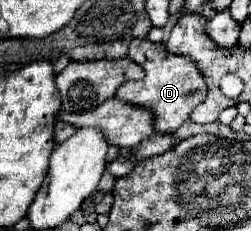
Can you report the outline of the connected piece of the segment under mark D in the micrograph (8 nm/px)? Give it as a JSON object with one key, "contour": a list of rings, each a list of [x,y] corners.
{"contour":[[[148,39],[130,41],[128,57],[144,67],[146,77],[142,81],[128,81],[118,91],[116,97],[128,105],[146,107],[154,113],[154,133],[168,135],[174,133],[192,113],[196,105],[206,99],[206,83],[196,65],[182,55],[172,55],[162,43],[152,43]]]}

